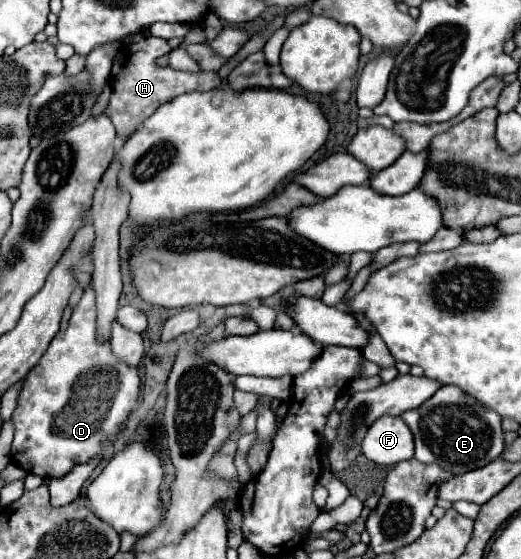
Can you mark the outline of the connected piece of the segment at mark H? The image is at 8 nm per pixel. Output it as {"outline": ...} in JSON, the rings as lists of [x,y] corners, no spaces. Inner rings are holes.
{"outline":[[[149,36],[138,43],[122,45],[122,49],[116,53],[112,75],[110,75],[112,97],[104,113],[112,119],[120,139],[126,139],[130,133],[134,133],[136,125],[140,125],[160,105],[172,101],[174,97],[182,93],[190,93],[190,91],[208,91],[222,83],[216,71],[188,73],[188,71],[174,71],[170,67],[158,67],[156,59],[168,54],[171,49],[165,39]]]}

